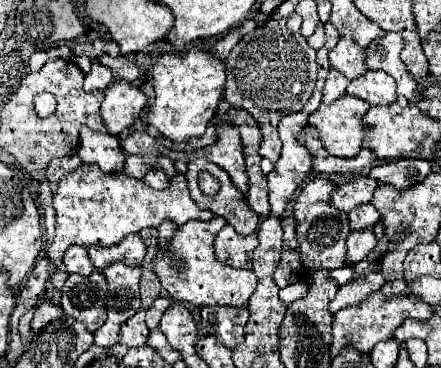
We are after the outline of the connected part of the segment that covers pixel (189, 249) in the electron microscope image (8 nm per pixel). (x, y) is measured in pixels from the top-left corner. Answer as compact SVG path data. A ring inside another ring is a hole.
M217 217L211 221L189 221L179 227L175 233L169 251L159 251L155 263L155 273L163 285L163 289L169 293L171 299L187 301L193 307L205 307L205 305L229 305L229 307L247 307L249 297L253 295L257 287L257 277L253 271L247 269L235 269L223 265L213 251L215 235L225 227L225 219ZM175 259L183 261L183 269L175 269Z

